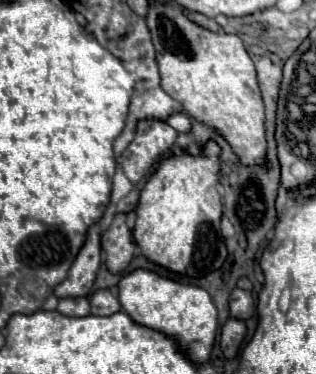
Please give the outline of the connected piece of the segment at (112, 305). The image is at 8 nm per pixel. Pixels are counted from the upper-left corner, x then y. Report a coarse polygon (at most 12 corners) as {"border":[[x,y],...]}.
{"border":[[110,289],[90,295],[94,315],[112,315],[120,303]]}

